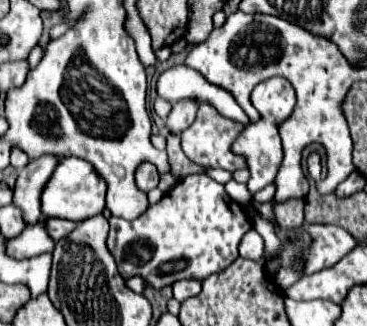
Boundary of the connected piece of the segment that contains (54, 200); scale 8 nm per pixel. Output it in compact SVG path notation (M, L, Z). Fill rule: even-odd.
M63 157L43 189L41 209L45 217L65 217L71 221L85 221L105 209L105 179L93 169L93 165L79 157Z

